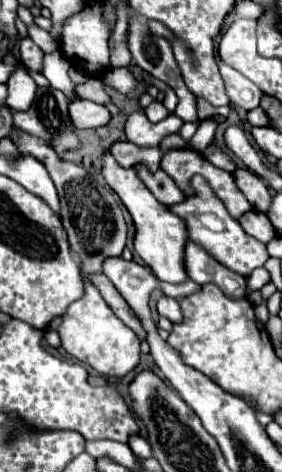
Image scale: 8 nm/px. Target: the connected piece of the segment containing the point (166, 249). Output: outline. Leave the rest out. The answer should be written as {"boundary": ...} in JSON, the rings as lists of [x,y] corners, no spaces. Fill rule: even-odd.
{"boundary":[[[106,150],[104,156],[102,156],[102,176],[108,182],[108,186],[120,196],[120,200],[124,202],[124,206],[128,208],[128,212],[134,218],[134,226],[136,226],[134,248],[136,248],[138,256],[144,260],[144,264],[148,268],[152,268],[152,272],[162,282],[180,284],[180,282],[188,280],[188,274],[184,270],[184,244],[186,244],[186,238],[188,238],[184,220],[178,218],[174,212],[170,212],[164,204],[160,204],[152,196],[152,192],[146,188],[146,184],[138,178],[136,168],[134,166],[122,168],[114,160],[110,150]]]}

